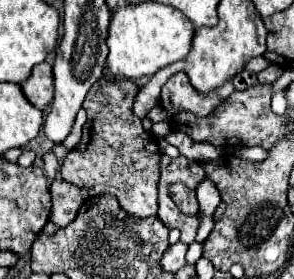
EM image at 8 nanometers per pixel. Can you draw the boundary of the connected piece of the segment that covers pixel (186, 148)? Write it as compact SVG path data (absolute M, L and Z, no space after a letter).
M173 131L171 135L167 135L167 141L171 145L175 145L181 155L185 155L187 159L193 159L193 161L211 161L221 155L221 149L217 149L215 145L193 141L189 135L185 135L181 131Z

